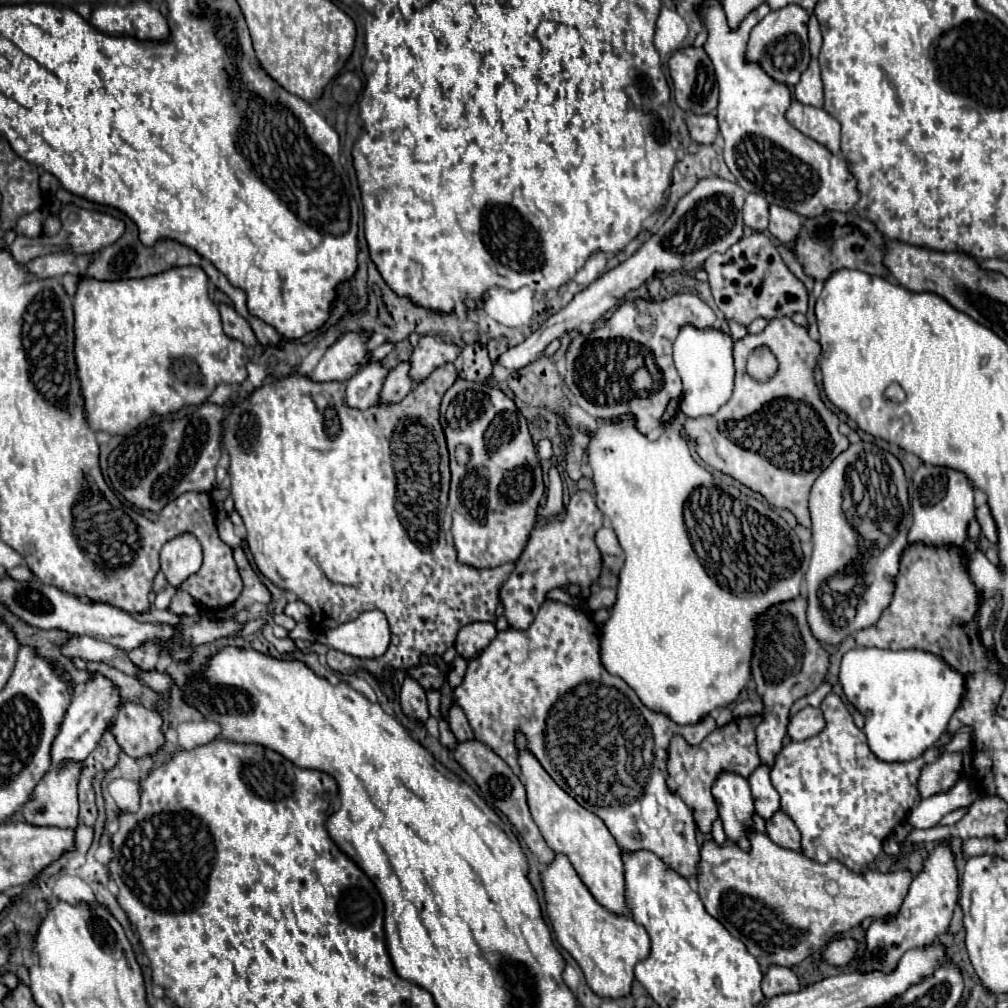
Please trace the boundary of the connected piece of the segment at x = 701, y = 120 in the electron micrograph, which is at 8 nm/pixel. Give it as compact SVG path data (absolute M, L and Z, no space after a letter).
M703 115L703 117L687 117L687 129L691 139L695 139L697 143L713 143L715 135L717 135L717 117L715 115Z

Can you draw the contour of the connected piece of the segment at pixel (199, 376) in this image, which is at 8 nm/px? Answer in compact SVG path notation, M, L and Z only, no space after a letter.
M171 267L157 275L121 281L81 277L73 313L77 379L93 431L125 435L151 415L205 403L219 383L247 379L247 349L225 335L201 267Z

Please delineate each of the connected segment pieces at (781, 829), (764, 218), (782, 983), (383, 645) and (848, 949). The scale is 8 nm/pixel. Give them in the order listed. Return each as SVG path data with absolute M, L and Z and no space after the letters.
M777 811L771 819L767 819L765 829L769 839L777 843L779 847L799 851L799 831L795 829L795 823L783 811Z
M749 193L745 197L745 205L743 205L743 221L747 227L751 227L753 231L765 231L767 229L767 221L769 221L769 203L759 197L757 193Z
M769 965L763 971L763 981L761 981L761 991L767 999L779 995L779 993L793 993L799 991L799 979L789 967L781 965Z
M365 611L357 619L319 635L315 641L321 645L339 649L343 653L355 655L355 657L381 657L389 645L389 623L387 623L387 617L383 611Z
M851 937L833 939L821 951L821 959L833 967L847 967L855 959L855 955L857 955L857 941Z

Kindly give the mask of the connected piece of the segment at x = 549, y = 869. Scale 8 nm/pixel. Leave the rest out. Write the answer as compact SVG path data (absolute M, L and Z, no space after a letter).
M555 853L555 859L541 871L541 885L555 939L579 963L593 993L611 999L627 995L631 991L631 981L635 979L635 963L647 957L651 949L647 931L631 917L615 915L601 907L563 853Z

